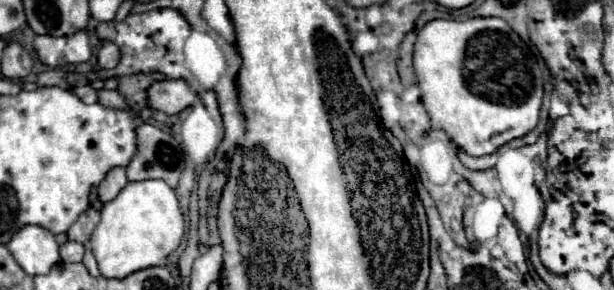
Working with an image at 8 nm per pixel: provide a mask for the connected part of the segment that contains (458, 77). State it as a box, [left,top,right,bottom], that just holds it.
[414,19,542,155]

